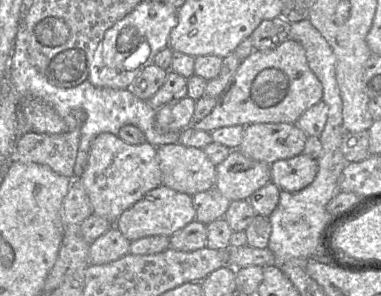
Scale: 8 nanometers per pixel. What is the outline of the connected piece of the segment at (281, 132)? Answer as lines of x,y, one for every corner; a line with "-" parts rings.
258,123
245,126
243,139
238,150
245,156
271,165
277,160
289,159
303,153
306,133
295,124

